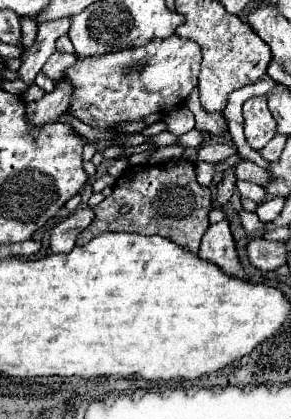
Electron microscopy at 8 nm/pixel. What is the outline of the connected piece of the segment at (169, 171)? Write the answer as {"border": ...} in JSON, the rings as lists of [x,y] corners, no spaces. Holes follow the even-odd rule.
{"border":[[[171,159],[159,165],[129,167],[113,187],[113,193],[103,199],[95,211],[95,221],[79,233],[77,245],[89,243],[93,237],[107,231],[129,231],[139,235],[163,235],[183,245],[189,251],[197,251],[203,233],[209,227],[211,189],[205,189],[195,179],[195,163],[189,159]],[[129,205],[129,213],[121,213],[121,207]]]}

